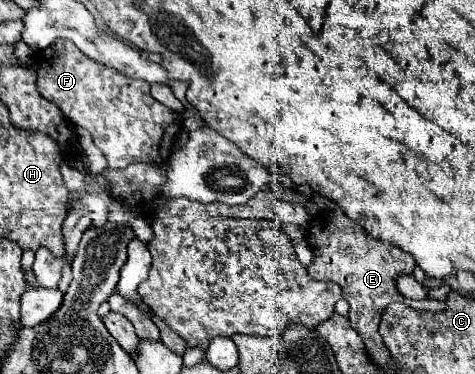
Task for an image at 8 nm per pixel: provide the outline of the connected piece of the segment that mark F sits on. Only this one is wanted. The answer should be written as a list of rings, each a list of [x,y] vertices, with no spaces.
[[[58,39],[50,49],[36,53],[36,59],[40,63],[36,81],[38,93],[58,105],[76,127],[84,127],[92,133],[108,167],[124,169],[130,163],[160,165],[168,161],[172,143],[182,127],[182,117],[152,99],[148,83],[126,79],[126,75],[118,75],[118,71],[110,71],[110,67],[86,59],[82,51],[66,39]]]

